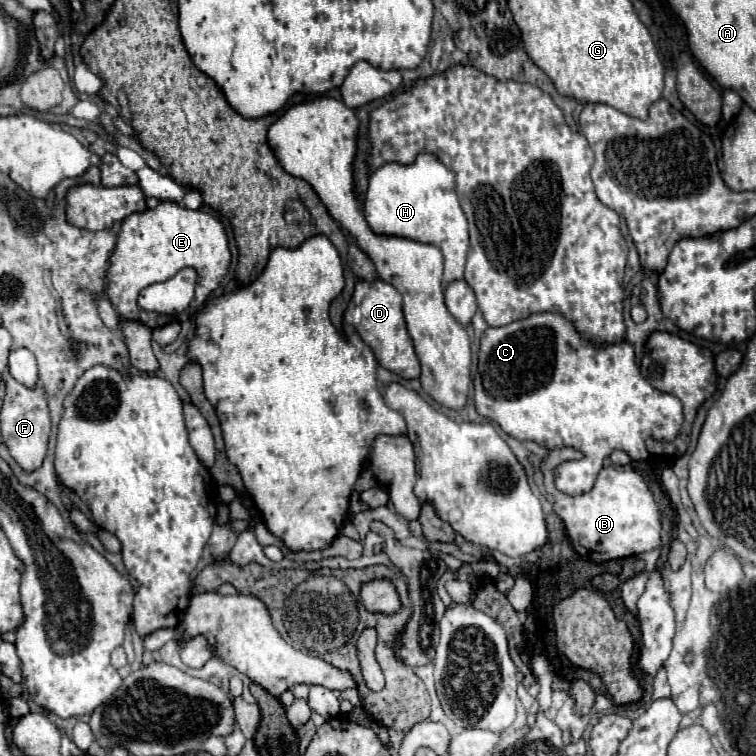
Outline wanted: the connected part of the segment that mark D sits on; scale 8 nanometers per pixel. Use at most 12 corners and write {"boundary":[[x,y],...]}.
{"boundary":[[357,281],[345,321],[381,367],[419,377],[401,295]]}

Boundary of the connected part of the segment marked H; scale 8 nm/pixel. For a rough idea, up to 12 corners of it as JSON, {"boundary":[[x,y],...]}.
{"boundary":[[437,157],[369,177],[377,235],[437,245],[443,287],[463,277],[467,219]]}

